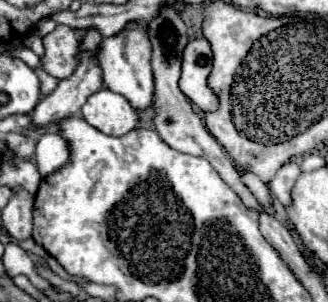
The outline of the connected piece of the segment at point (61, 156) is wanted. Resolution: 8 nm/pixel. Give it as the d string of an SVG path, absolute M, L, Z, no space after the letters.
M45 133L37 141L35 163L41 177L55 173L69 161L69 143L61 137L61 133Z

